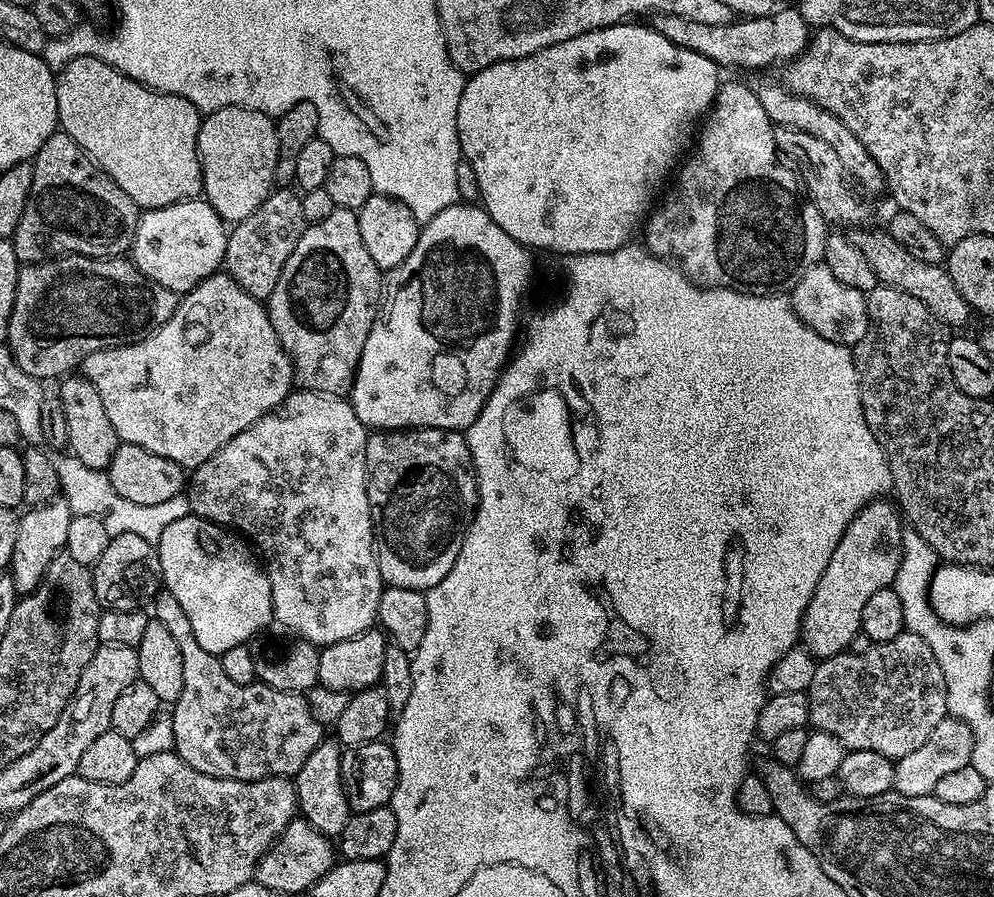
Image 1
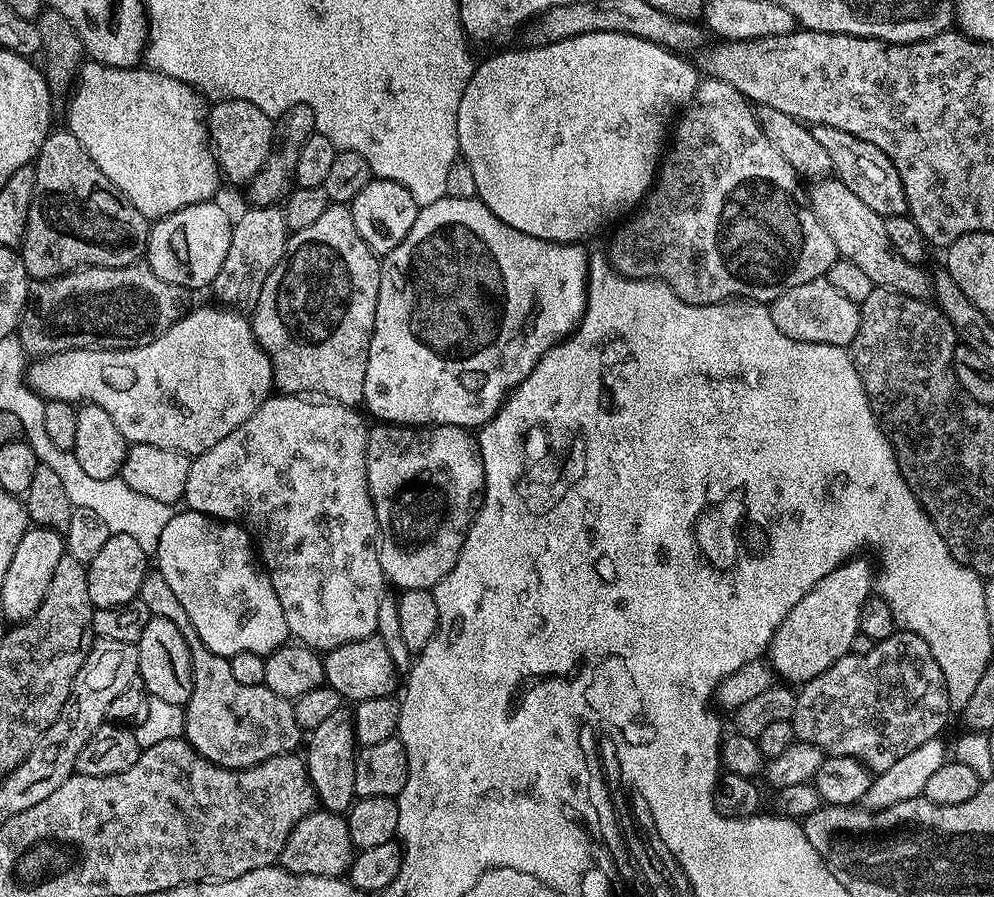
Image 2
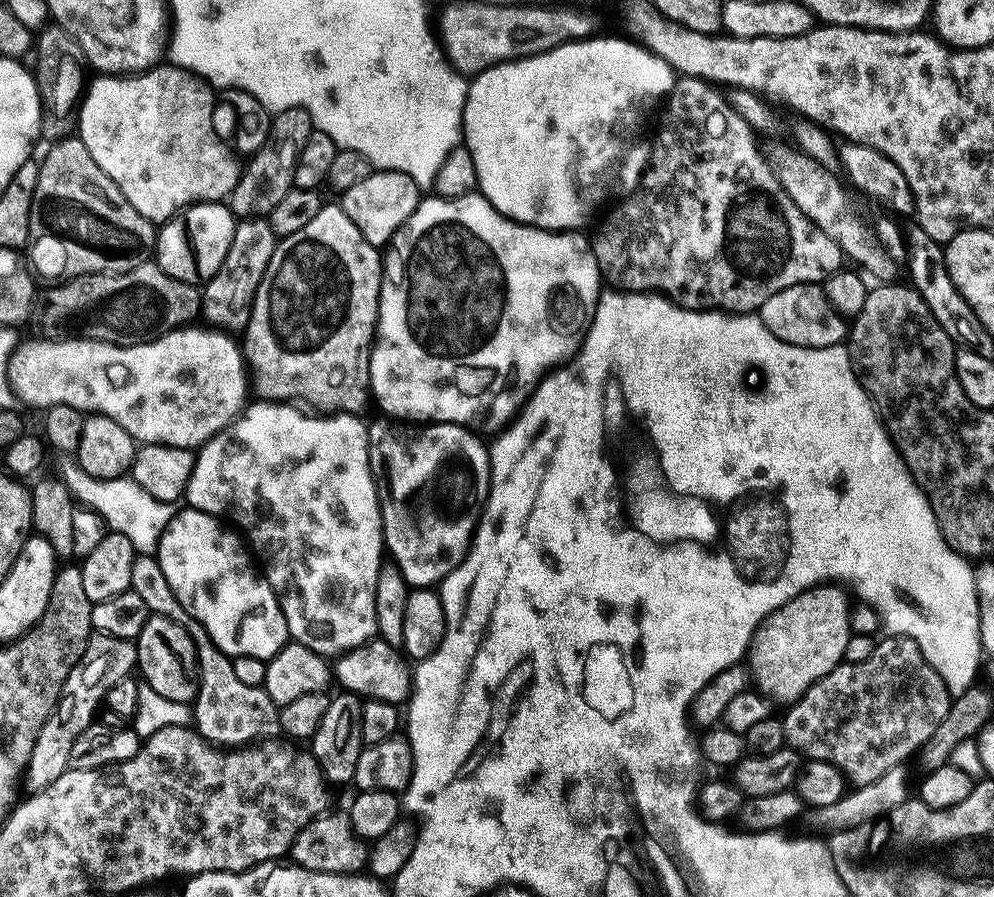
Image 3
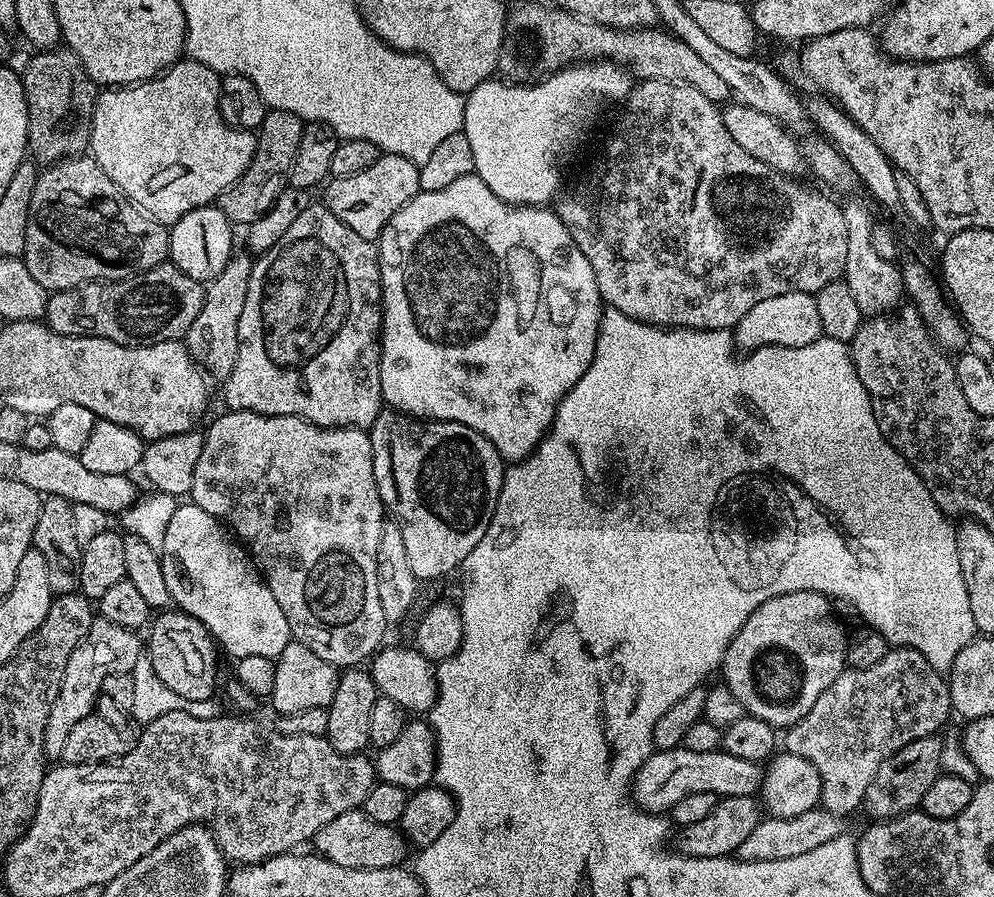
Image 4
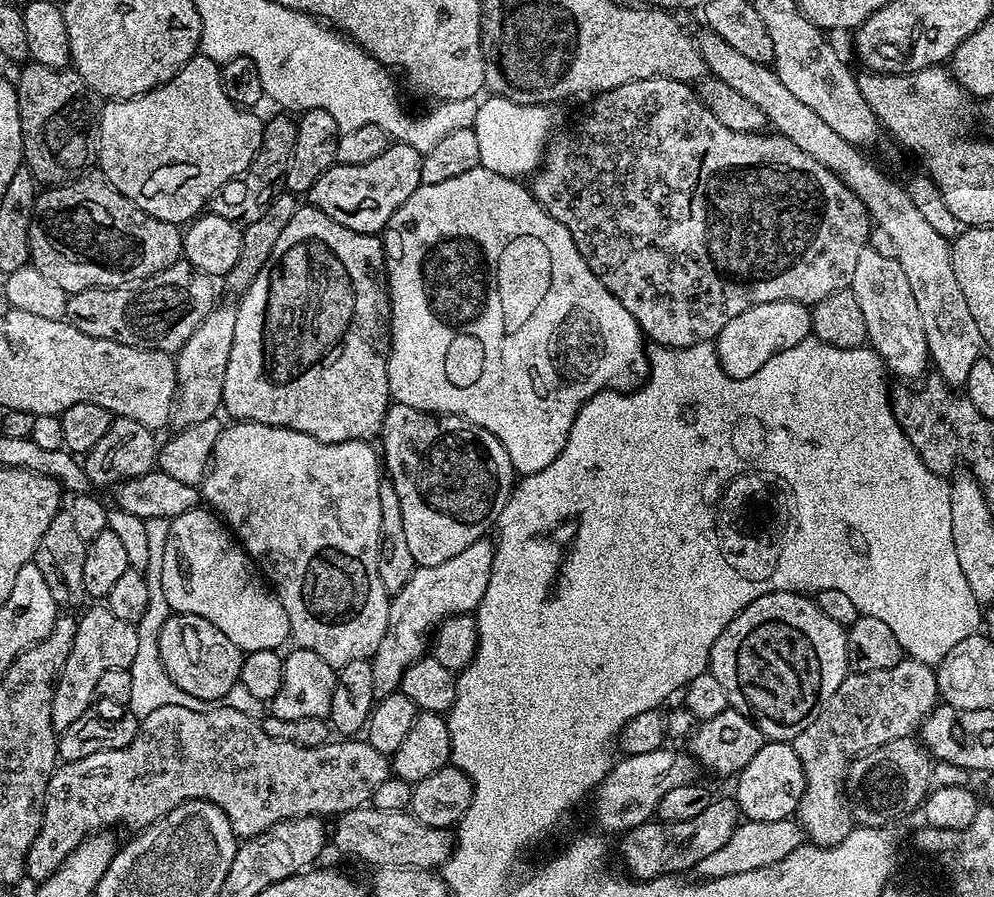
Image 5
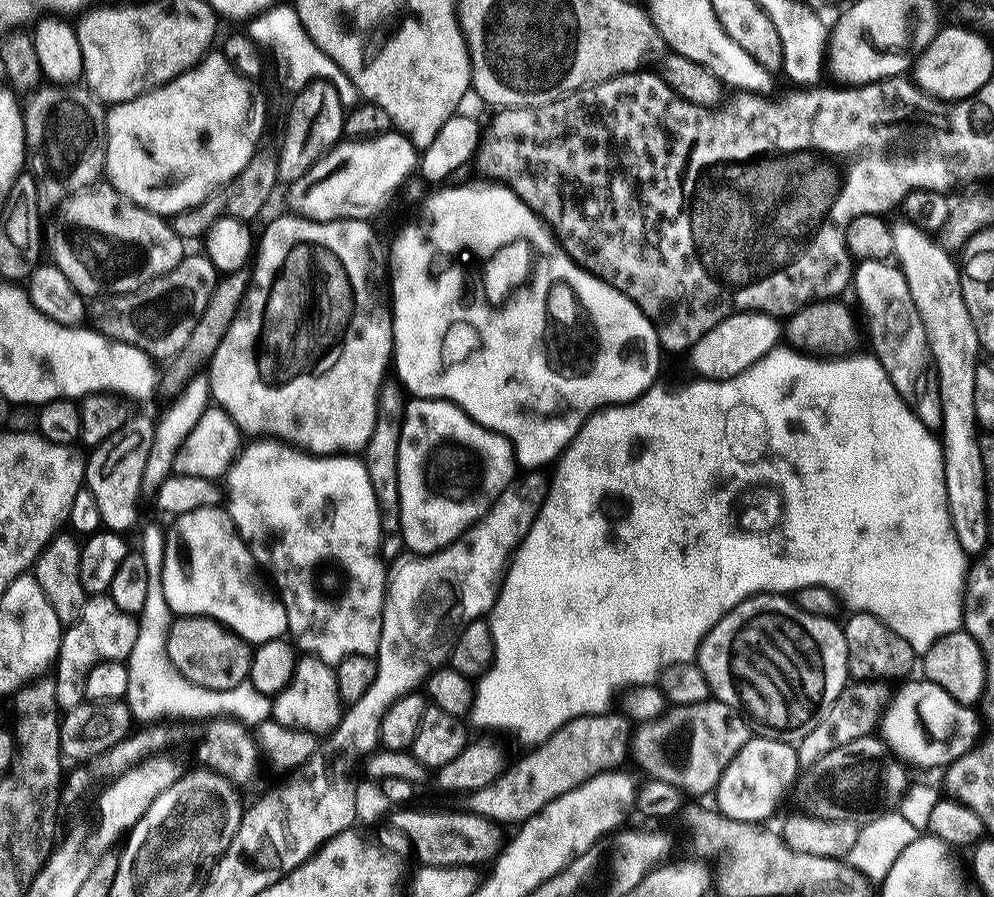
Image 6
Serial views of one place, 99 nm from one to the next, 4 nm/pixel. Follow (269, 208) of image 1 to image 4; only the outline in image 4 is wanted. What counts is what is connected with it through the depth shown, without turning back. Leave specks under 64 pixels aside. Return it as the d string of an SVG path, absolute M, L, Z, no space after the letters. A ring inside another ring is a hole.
M233 254L226 262L222 274L207 281L202 310L198 310L198 318L194 318L186 337L188 353L197 364L207 366L211 379L217 382L228 379L238 358L238 322L242 318L242 306L246 306L246 290L252 277L254 263L251 255L243 255Z

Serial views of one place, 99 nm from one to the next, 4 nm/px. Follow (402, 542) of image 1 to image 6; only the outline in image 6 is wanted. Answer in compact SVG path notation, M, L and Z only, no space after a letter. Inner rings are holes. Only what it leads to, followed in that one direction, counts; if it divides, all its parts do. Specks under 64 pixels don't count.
M412 398L405 403L398 434L400 536L409 553L428 556L453 544L517 479L512 444L483 428L448 400Z

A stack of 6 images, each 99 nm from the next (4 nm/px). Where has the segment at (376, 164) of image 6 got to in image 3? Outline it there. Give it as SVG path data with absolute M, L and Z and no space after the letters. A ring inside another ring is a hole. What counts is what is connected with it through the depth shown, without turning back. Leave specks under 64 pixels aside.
M373 170L366 178L362 178L362 182L354 182L354 186L343 189L341 196L344 197L338 200L338 204L344 209L346 218L350 218L350 222L354 222L354 226L358 226L358 230L362 230L362 238L366 238L366 242L370 242L370 246L383 249L392 239L392 235L404 225L406 218L410 218L410 214L422 199L422 192L404 172Z

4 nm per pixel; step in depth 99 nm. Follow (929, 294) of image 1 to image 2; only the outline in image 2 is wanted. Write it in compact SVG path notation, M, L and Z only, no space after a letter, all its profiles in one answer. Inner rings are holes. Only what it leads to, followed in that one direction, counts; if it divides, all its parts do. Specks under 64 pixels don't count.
M821 178L811 185L812 200L810 207L818 222L830 234L837 253L843 259L854 262L859 266L866 278L870 278L873 285L884 286L888 280L908 280L918 271L917 265L903 260L892 248L890 238L886 234L885 217L880 216L858 194L850 191L839 178Z

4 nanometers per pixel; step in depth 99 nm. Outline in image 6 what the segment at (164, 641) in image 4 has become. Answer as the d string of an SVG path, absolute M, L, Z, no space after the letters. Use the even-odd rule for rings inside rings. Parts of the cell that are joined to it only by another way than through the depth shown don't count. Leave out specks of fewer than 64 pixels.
M181 616L173 619L166 650L170 662L174 662L178 671L187 680L206 690L230 690L248 680L253 654L248 641L206 616Z

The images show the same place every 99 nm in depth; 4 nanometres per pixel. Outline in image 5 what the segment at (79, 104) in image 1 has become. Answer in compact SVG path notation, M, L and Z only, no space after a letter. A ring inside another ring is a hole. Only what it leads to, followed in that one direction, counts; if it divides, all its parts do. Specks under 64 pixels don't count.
M202 54L192 57L189 64L182 66L174 78L170 78L164 84L152 88L149 92L144 92L141 96L131 96L129 100L109 99L108 104L99 109L98 112L98 164L100 160L99 171L104 179L109 180L119 192L123 194L130 202L134 202L146 214L150 214L159 220L165 220L171 224L180 226L185 222L201 215L205 211L206 205L211 201L212 195L220 189L223 184L229 183L237 178L243 177L248 171L250 162L255 158L260 150L260 144L264 140L264 120L256 117L255 111L240 108L232 103L230 98L226 98L226 90L220 81L221 65L215 60L206 58Z

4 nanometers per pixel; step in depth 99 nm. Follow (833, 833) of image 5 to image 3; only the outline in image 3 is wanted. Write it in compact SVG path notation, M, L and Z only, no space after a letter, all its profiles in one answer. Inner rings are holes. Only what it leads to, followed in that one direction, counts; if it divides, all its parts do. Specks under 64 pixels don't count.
M888 634L885 637L884 641L881 639L877 643L874 654L870 654L870 658L866 658L866 662L854 662L853 664L842 662L837 668L830 670L830 674L826 674L820 680L815 680L807 691L804 692L803 696L785 711L789 712L785 716L782 716L784 738L787 747L794 749L797 754L807 758L809 761L824 760L827 764L834 765L839 770L843 779L852 786L869 784L878 778L882 778L882 774L886 774L886 770L901 767L905 763L903 760L911 752L912 755L919 753L920 749L924 747L924 743L934 734L934 730L938 730L938 726L943 722L948 713L950 703L948 687L945 686L944 679L936 673L934 666L930 666L926 662L922 650L918 650L918 642L914 642L909 636L894 636Z

